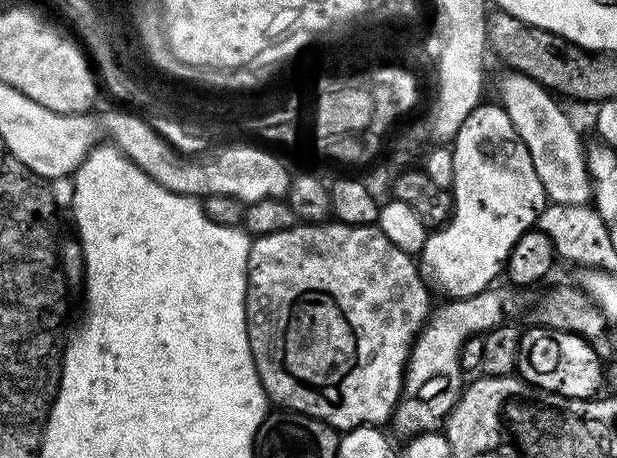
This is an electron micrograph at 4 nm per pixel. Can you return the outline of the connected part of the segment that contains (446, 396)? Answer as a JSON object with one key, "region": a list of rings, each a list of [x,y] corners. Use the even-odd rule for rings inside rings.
{"region":[[[489,287],[476,297],[445,300],[441,309],[433,308],[423,329],[412,343],[412,352],[404,371],[404,388],[399,403],[390,418],[390,425],[403,439],[439,430],[449,412],[459,401],[466,385],[460,367],[460,352],[466,339],[483,335],[501,324],[504,317],[504,297]]]}

